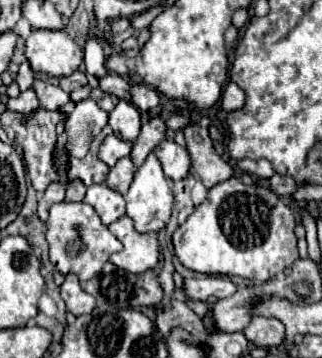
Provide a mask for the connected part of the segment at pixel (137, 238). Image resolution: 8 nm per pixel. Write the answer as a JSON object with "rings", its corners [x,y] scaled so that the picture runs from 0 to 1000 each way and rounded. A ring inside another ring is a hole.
{"rings":[[[394,601],[351,617],[339,628],[339,645],[351,645],[351,656],[363,656],[363,668],[382,679],[382,701],[345,712],[345,729],[363,746],[413,763],[444,763],[488,740],[494,679],[481,645],[425,651],[413,617]]]}

